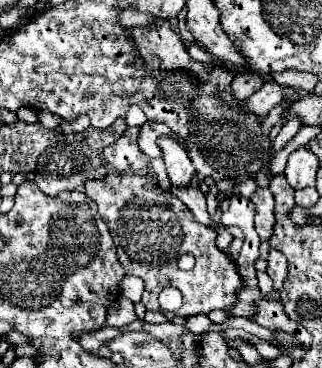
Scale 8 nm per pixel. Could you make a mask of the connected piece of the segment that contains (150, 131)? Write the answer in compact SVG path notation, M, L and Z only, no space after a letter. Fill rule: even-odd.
M145 122L145 124L141 126L141 134L139 134L139 146L141 146L141 152L147 154L149 158L161 158L161 148L159 148L159 144L157 144L157 140L159 140L161 136L179 140L179 136L173 134L173 130L169 130L165 124Z

